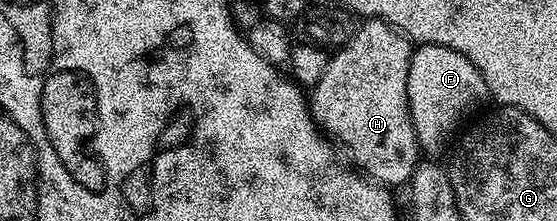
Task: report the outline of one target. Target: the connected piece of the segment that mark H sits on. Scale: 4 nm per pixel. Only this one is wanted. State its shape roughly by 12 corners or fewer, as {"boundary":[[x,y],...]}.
{"boundary":[[370,17],[311,88],[374,184],[419,163],[405,33]]}

